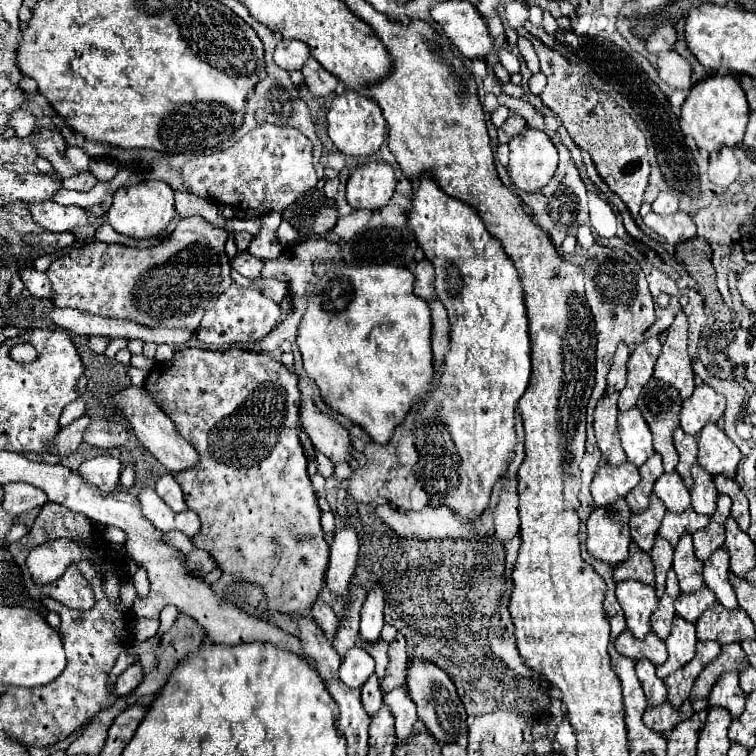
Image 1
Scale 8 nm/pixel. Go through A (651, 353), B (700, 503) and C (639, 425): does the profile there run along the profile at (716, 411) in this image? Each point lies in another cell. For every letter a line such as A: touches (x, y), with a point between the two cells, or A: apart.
A: apart
B: apart
C: apart

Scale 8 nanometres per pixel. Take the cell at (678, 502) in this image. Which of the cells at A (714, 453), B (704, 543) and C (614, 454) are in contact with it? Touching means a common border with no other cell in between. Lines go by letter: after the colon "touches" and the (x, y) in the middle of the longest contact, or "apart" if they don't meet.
A: apart
B: apart
C: apart

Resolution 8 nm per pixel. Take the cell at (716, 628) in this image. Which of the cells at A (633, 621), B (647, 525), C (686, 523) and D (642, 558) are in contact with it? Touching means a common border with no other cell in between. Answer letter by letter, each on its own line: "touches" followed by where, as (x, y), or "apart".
A: apart
B: apart
C: apart
D: apart

